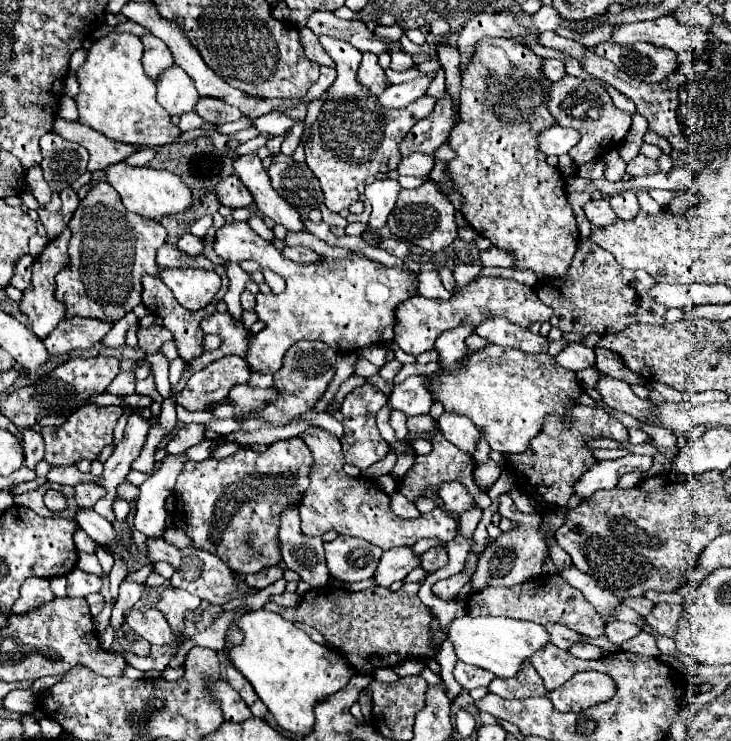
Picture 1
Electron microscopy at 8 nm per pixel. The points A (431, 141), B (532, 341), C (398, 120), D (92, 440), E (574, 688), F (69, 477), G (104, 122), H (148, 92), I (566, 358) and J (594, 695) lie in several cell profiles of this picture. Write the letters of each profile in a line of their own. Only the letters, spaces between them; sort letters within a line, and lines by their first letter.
A
B
C
D
E J
F
G H
I

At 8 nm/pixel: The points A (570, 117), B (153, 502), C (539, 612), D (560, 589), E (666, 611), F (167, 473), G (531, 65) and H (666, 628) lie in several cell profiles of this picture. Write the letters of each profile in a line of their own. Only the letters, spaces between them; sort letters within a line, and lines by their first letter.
A
B F
C D
E H
G

